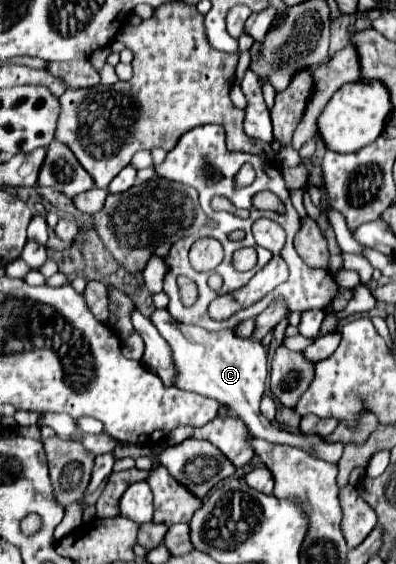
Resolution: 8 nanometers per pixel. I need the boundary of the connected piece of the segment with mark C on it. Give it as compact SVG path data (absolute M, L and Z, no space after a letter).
M154 310L150 316L152 324L158 328L162 338L170 344L172 354L174 354L174 364L178 368L178 378L176 386L184 390L192 390L204 396L210 396L218 400L220 404L226 404L236 418L240 418L252 436L264 438L274 444L290 444L306 454L334 462L342 458L344 452L344 442L328 442L318 434L304 434L304 432L286 432L272 424L268 418L262 416L258 410L258 400L262 400L264 394L264 382L268 374L268 364L266 364L266 350L260 340L256 338L240 338L234 334L234 328L230 330L220 330L220 332L208 332L196 324L184 324L178 322L170 316L168 310Z

